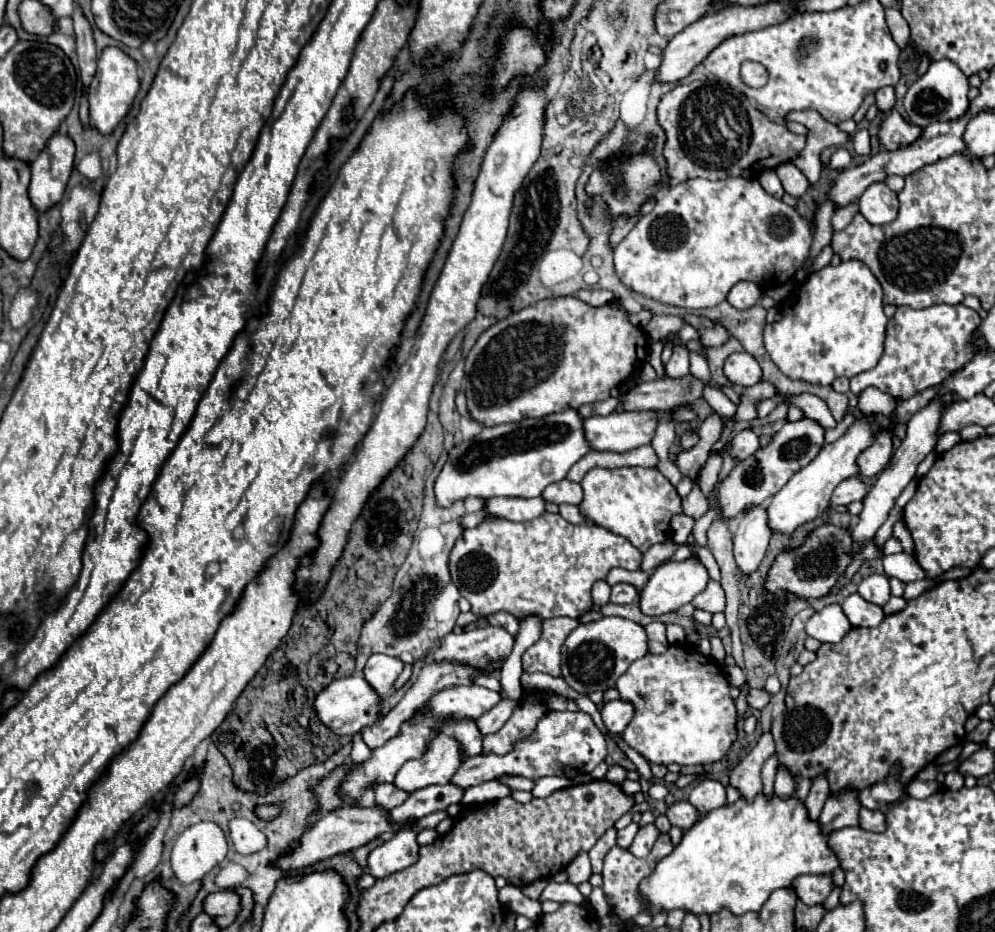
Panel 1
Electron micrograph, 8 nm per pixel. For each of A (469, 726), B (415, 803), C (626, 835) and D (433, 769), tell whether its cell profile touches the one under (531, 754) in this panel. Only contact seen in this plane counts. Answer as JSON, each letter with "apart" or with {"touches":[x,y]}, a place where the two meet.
{"A":{"touches":[473,755]},"B":{"touches":[457,785]},"C":"apart","D":{"touches":[457,769]}}

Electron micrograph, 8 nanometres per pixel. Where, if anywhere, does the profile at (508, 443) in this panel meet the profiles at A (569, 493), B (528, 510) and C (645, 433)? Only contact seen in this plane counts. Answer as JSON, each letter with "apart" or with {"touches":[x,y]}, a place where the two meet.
{"A":{"touches":[550,484]},"B":{"touches":[512,496]},"C":{"touches":[585,435]}}

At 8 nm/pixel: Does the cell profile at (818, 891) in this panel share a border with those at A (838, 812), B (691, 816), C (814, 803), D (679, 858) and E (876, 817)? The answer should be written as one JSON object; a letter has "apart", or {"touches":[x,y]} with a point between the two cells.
{"A":"apart","B":"apart","C":"apart","D":{"touches":[808,874]},"E":"apart"}

